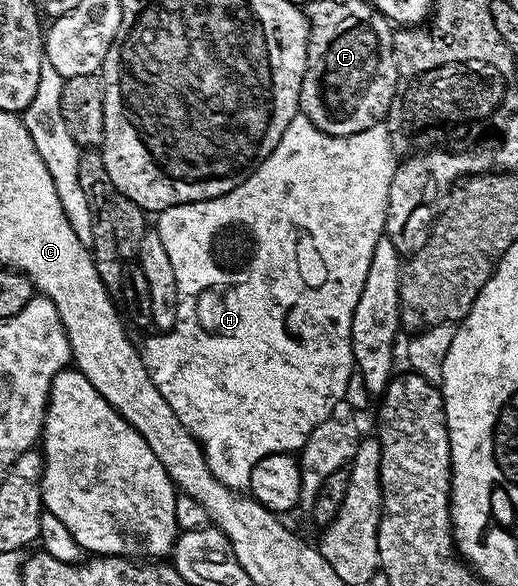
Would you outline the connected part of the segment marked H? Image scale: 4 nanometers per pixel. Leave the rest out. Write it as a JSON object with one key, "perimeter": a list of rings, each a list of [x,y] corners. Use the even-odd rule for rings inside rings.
{"perimeter":[[[299,115],[294,118],[294,124],[286,128],[286,133],[280,135],[280,143],[277,149],[270,152],[270,157],[264,159],[264,163],[260,163],[260,167],[256,167],[256,171],[244,183],[240,183],[240,187],[236,187],[230,192],[226,192],[222,196],[217,196],[216,199],[198,200],[196,203],[184,203],[176,207],[168,207],[161,210],[157,214],[158,225],[156,231],[160,235],[160,241],[164,243],[164,247],[168,251],[168,259],[172,259],[172,268],[176,271],[176,287],[178,288],[178,323],[175,328],[159,332],[158,337],[154,337],[150,341],[150,357],[145,358],[146,366],[148,367],[148,375],[152,375],[152,383],[156,383],[156,387],[160,391],[160,395],[164,395],[164,399],[168,399],[168,407],[172,407],[172,411],[176,411],[176,415],[180,419],[180,423],[184,423],[184,427],[192,434],[199,445],[202,446],[202,453],[206,456],[208,467],[216,475],[216,479],[220,479],[220,483],[224,483],[229,489],[235,491],[246,491],[250,488],[250,476],[252,469],[256,466],[258,460],[264,459],[266,456],[274,453],[288,453],[293,454],[295,451],[301,450],[302,446],[306,444],[306,440],[312,435],[312,431],[320,423],[324,423],[324,419],[328,419],[328,415],[332,415],[332,411],[341,401],[346,400],[352,406],[355,412],[362,413],[363,410],[368,408],[372,394],[367,389],[366,381],[363,375],[356,371],[353,347],[351,345],[351,329],[353,321],[353,312],[356,311],[358,299],[360,299],[361,292],[364,291],[366,277],[368,275],[370,263],[372,263],[373,248],[376,243],[381,239],[386,227],[386,208],[389,203],[389,187],[392,174],[392,166],[390,167],[390,159],[392,160],[392,150],[390,147],[390,131],[385,124],[373,125],[364,131],[360,131],[356,135],[352,135],[349,139],[336,139],[332,135],[328,135],[324,131],[320,131],[314,124],[311,123],[309,116]],[[246,221],[250,221],[250,226],[253,229],[258,229],[259,235],[264,235],[274,245],[274,249],[262,249],[262,241],[258,241],[258,252],[251,257],[248,255],[248,243],[242,240],[237,240],[235,246],[231,245],[228,241],[222,241],[218,245],[218,236],[221,233],[226,233],[229,229],[234,229],[237,234],[241,236],[246,232]],[[294,228],[302,229],[302,277],[298,277],[298,273],[294,273],[294,269],[298,269],[298,265],[294,265],[294,261],[290,261],[290,257],[294,257],[294,253],[290,253],[290,249],[294,249]]]}

